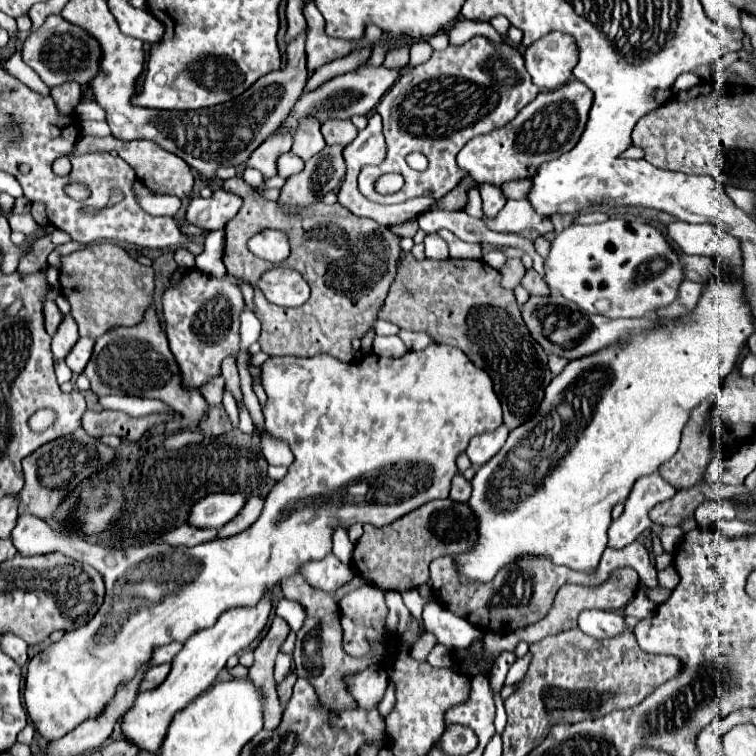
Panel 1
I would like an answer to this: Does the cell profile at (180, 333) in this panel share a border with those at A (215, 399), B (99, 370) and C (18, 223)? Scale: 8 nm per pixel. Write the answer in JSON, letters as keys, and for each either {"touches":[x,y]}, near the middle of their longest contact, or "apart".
{"A":{"touches":[208,381]},"B":{"touches":[175,360]},"C":"apart"}

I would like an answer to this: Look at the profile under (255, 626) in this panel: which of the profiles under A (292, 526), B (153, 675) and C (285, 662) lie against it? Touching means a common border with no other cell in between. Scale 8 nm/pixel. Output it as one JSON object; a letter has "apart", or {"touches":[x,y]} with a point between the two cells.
{"A":{"touches":[222,613]},"B":{"touches":[159,684]},"C":"apart"}

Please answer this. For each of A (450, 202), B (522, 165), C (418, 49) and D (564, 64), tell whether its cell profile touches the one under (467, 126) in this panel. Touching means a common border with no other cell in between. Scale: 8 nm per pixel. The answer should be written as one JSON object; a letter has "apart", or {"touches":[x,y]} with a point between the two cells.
{"A":{"touches":[448,193]},"B":{"touches":[489,132]},"C":{"touches":[421,62]},"D":{"touches":[529,74]}}

